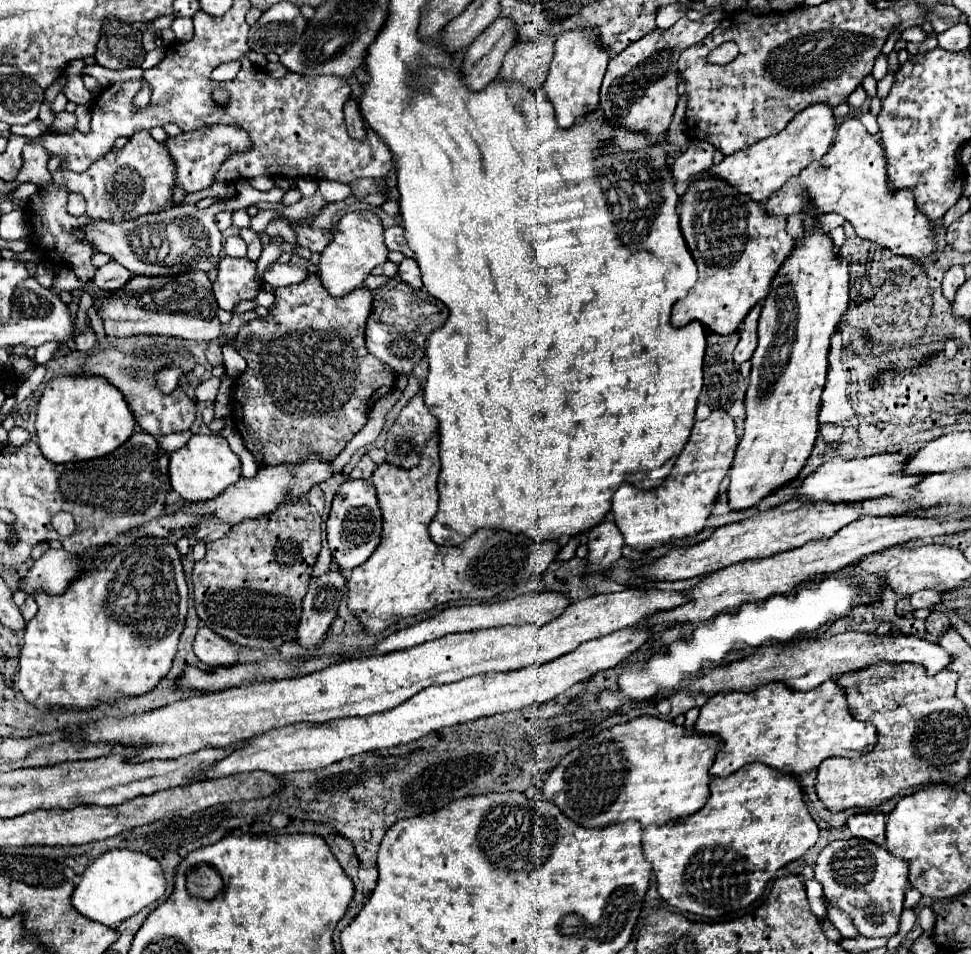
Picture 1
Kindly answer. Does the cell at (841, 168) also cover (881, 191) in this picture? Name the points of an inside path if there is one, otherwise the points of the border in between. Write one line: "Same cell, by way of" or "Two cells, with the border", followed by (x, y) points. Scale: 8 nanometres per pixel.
Same cell, by way of (861, 183)

